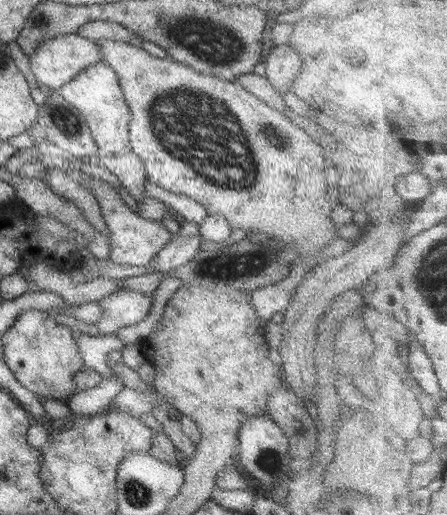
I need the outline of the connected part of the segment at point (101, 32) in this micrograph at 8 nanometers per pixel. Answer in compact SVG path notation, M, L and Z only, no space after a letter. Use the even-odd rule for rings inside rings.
M105 20L84 21L77 29L74 30L79 37L84 37L94 44L100 39L107 41L118 41L119 43L137 43L139 37L136 33L125 29L118 23L108 22Z

